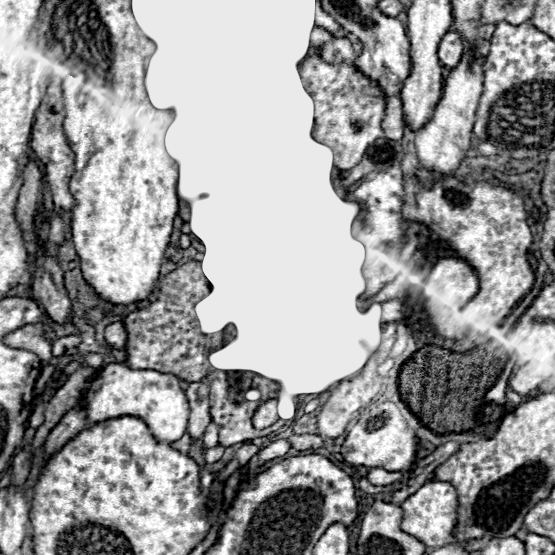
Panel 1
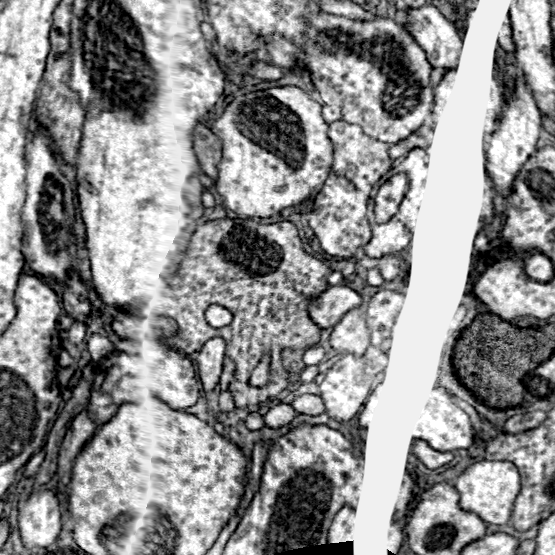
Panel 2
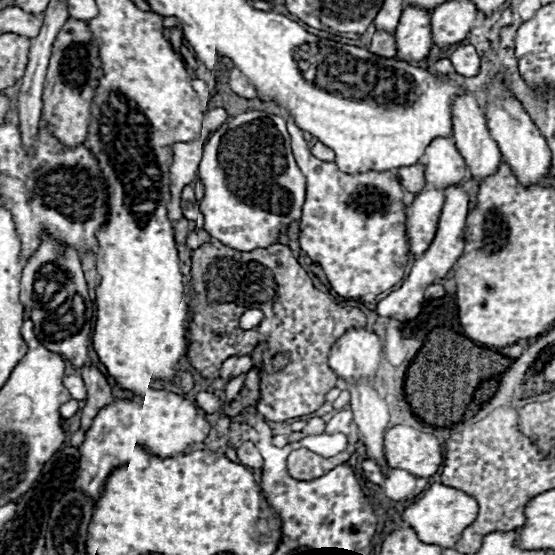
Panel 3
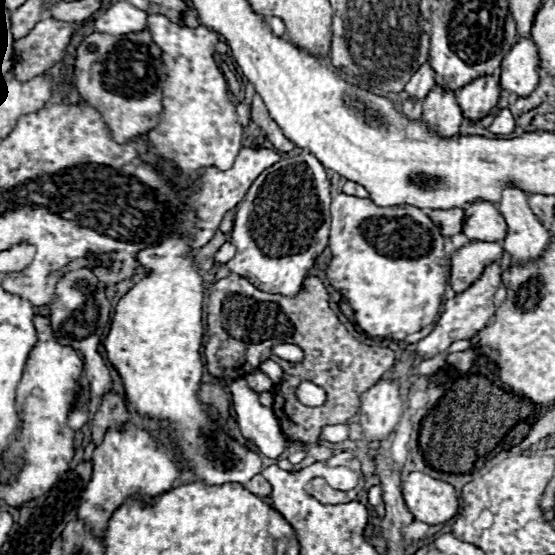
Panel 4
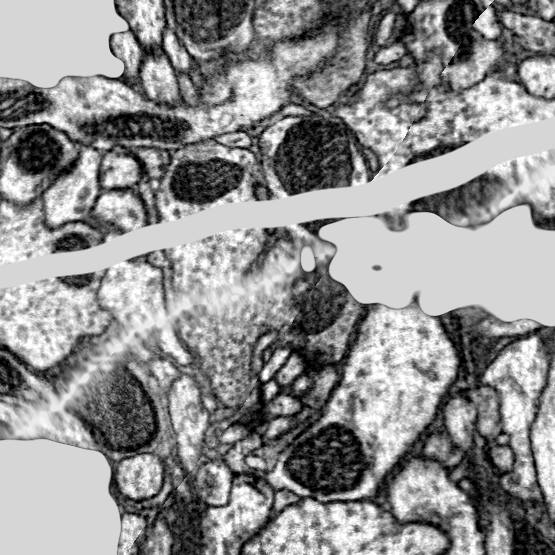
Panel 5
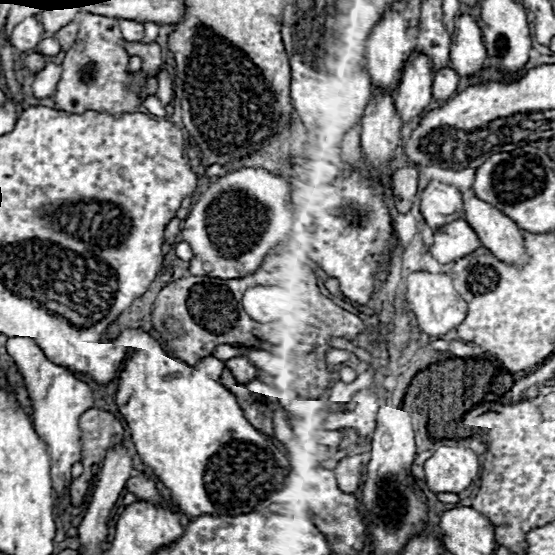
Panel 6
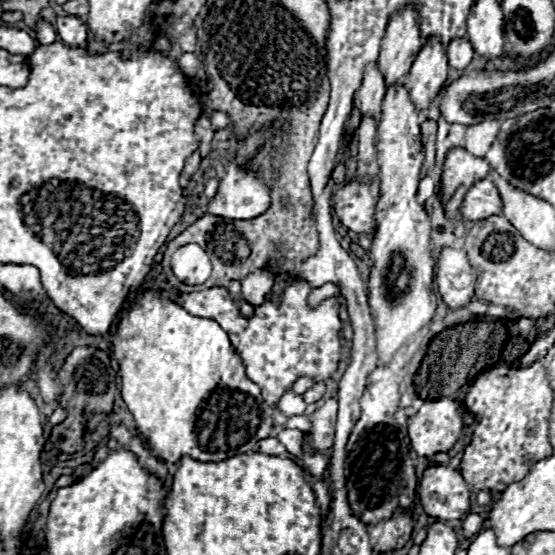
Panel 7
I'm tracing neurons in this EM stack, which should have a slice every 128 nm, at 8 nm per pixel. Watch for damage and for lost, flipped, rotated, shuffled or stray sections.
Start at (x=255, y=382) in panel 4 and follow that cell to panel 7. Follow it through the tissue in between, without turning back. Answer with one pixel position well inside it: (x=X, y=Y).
(x=257, y=289)

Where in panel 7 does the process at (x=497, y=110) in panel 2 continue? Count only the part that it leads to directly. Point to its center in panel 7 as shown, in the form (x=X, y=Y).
(x=460, y=171)

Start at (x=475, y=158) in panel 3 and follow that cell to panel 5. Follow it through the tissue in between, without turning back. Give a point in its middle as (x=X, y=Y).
(x=68, y=199)

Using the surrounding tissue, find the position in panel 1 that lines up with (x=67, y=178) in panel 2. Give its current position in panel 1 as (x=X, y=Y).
(x=66, y=203)

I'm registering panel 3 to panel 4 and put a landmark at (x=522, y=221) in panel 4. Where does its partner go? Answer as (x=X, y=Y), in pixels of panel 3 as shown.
(x=483, y=171)

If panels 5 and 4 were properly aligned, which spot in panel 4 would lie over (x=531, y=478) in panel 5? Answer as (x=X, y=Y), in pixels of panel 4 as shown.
(x=33, y=470)

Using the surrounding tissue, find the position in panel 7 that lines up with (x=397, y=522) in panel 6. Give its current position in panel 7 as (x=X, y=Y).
(x=377, y=478)

